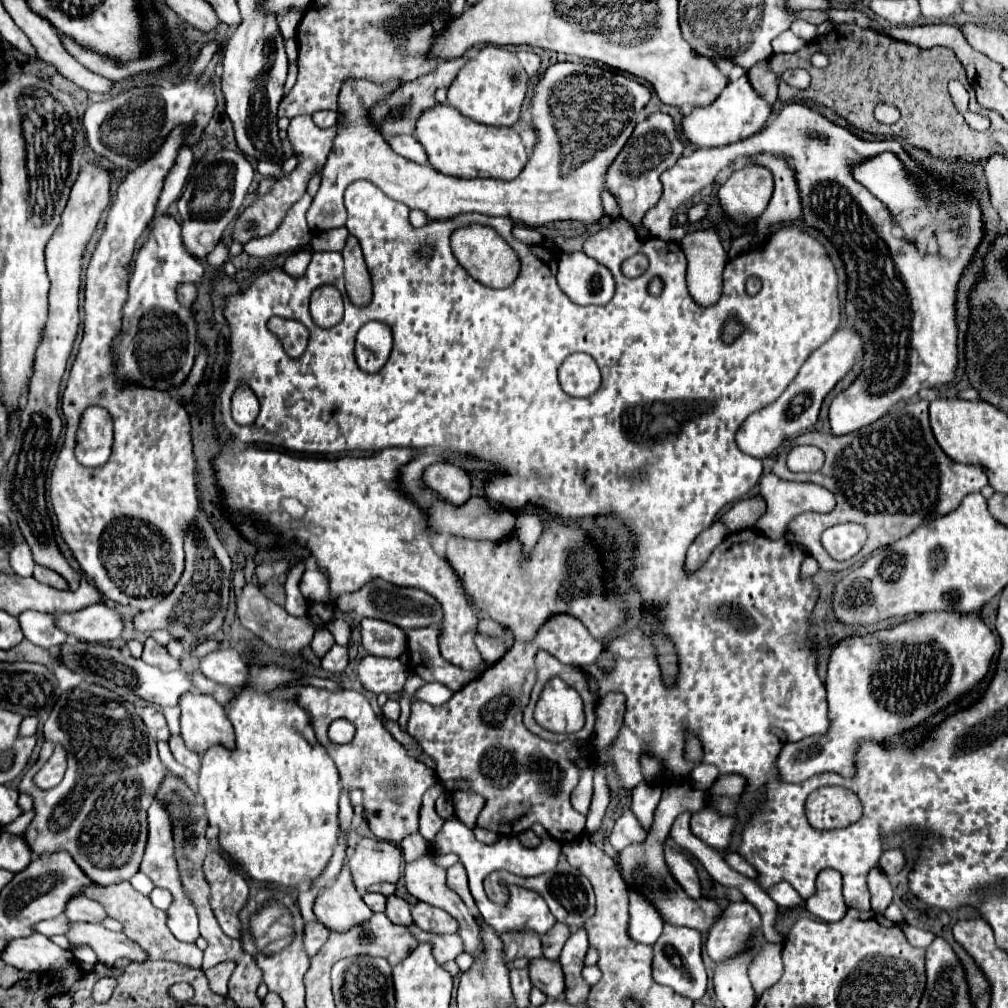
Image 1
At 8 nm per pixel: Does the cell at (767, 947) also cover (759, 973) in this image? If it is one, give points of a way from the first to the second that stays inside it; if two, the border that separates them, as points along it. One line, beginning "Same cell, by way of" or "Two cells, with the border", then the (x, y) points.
Same cell, by way of (764, 960)

